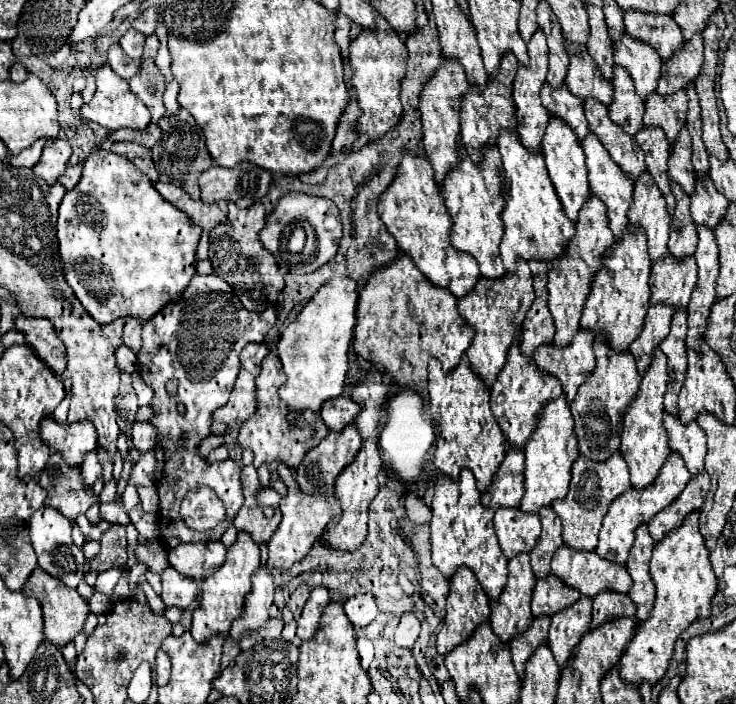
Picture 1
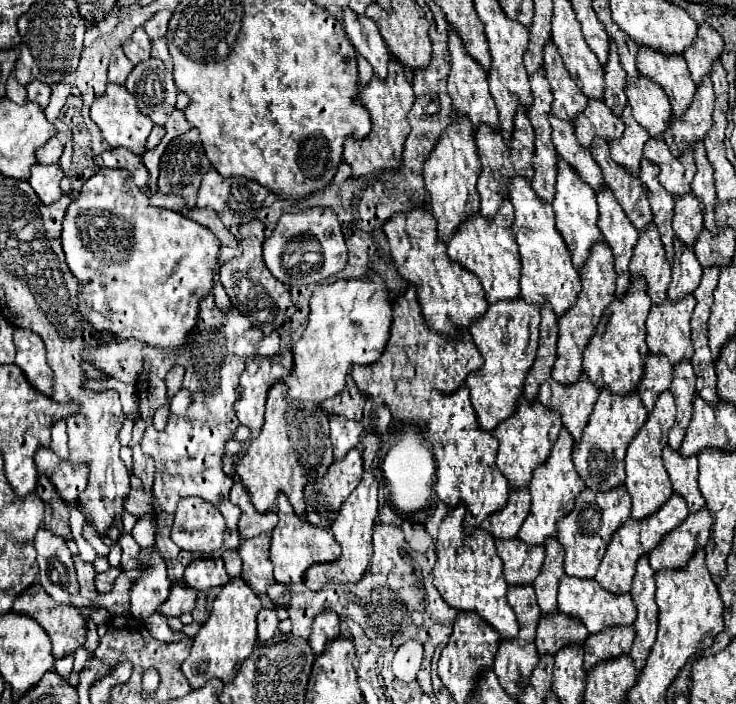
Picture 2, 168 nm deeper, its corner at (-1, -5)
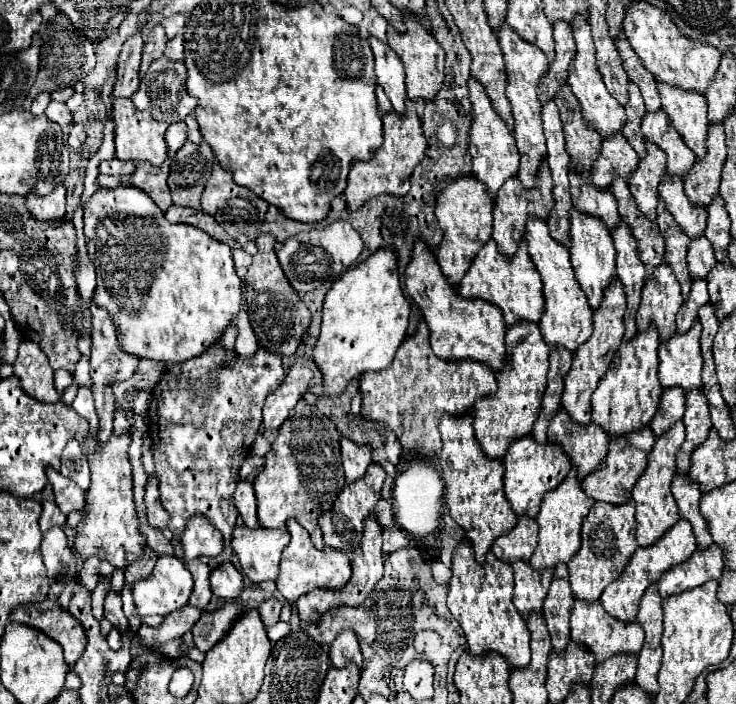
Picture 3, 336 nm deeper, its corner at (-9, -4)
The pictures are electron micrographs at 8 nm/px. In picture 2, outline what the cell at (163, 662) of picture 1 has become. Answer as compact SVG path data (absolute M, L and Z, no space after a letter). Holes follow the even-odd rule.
M231 578L221 586L219 596L213 600L213 610L207 622L201 626L197 636L193 638L193 648L187 660L181 662L181 672L187 676L191 688L201 688L205 680L219 678L225 684L233 680L237 668L253 652L257 642L257 612L261 610L259 596L251 590L251 586L243 578Z

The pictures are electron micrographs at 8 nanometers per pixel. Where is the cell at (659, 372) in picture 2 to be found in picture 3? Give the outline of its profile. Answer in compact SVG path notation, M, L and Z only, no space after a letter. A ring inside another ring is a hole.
M673 387L673 391L663 391L661 407L659 407L659 411L651 423L655 437L663 435L665 431L669 431L669 427L673 423L681 421L683 413L685 413L685 393L677 391L677 387Z

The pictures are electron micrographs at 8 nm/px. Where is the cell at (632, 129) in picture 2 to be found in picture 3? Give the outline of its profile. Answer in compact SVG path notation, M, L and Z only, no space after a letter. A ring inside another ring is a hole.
M647 143L647 157L639 163L637 171L627 179L631 195L637 203L637 209L649 219L657 219L657 197L659 197L659 185L663 181L665 173L665 153L659 147L653 147L653 143Z

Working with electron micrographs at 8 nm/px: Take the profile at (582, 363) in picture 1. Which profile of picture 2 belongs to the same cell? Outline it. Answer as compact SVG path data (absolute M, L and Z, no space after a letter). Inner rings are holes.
M581 372L575 384L559 384L555 380L547 380L539 388L539 400L545 406L557 408L561 412L563 426L573 434L575 442L581 438L597 396L599 388L589 380L585 372Z

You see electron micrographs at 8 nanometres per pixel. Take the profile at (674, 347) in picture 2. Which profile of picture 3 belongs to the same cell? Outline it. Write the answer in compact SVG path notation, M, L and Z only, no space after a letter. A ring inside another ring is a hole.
M699 321L685 335L675 335L669 343L659 345L659 381L663 389L681 387L685 393L701 389L703 357L699 349Z

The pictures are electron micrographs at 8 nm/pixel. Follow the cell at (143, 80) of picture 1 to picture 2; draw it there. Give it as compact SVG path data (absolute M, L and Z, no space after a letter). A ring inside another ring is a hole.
M149 58L133 68L125 84L135 96L137 108L155 124L165 124L177 100L171 64Z

